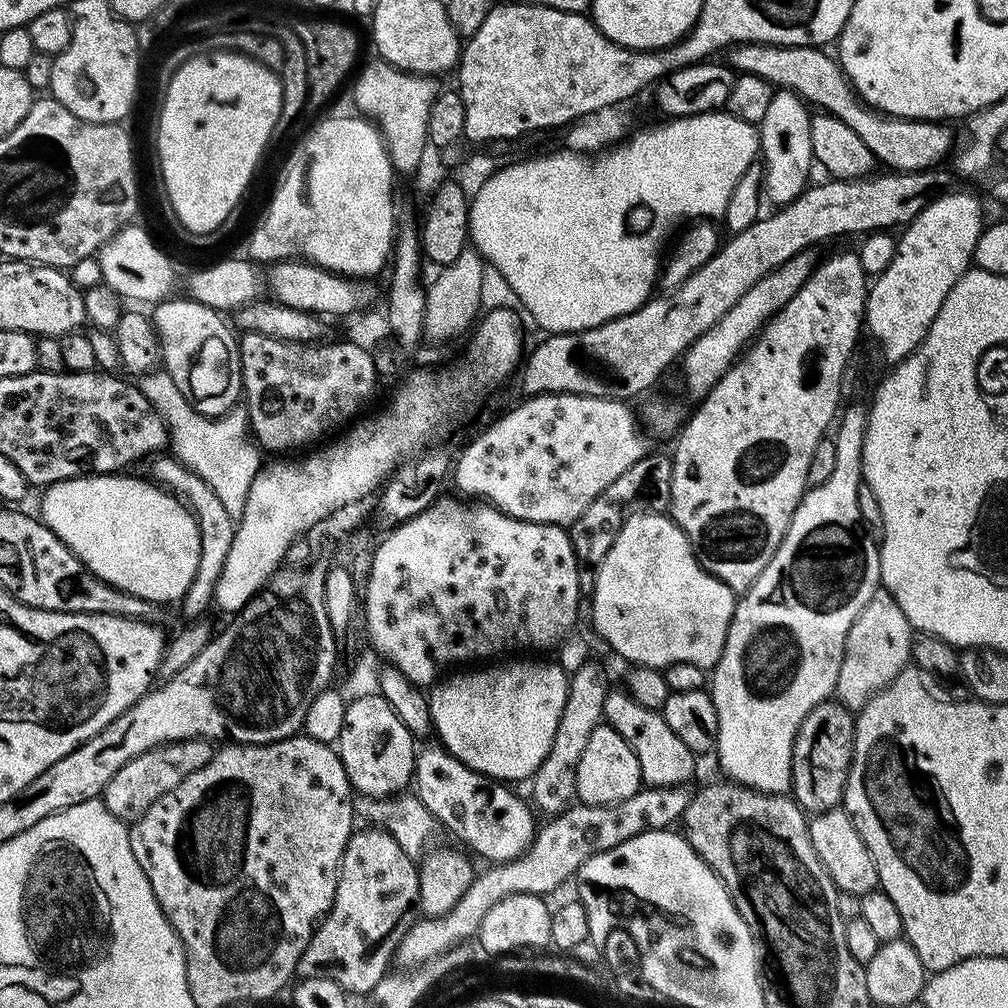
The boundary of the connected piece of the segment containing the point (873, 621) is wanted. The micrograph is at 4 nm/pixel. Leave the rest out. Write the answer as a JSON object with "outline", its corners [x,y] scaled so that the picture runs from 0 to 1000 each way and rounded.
{"outline":[[[876,581],[870,583],[868,589],[863,593],[863,597],[859,597],[859,601],[855,601],[851,613],[843,621],[843,629],[839,633],[839,641],[837,642],[835,661],[831,665],[828,693],[846,704],[856,702],[857,697],[868,687],[874,687],[896,663],[902,662],[905,654],[906,630],[905,618],[901,616],[899,609],[895,609],[895,601],[891,601],[891,597],[887,597],[887,593]]]}

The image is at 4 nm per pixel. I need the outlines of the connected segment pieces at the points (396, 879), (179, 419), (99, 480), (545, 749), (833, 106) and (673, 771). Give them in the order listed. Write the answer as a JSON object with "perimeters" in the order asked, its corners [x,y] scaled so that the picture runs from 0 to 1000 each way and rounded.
{"perimeters":[[[[377,820],[359,821],[361,822],[358,825],[357,822],[350,824],[343,835],[331,895],[321,912],[314,917],[313,924],[311,925],[304,942],[300,942],[300,950],[296,950],[294,959],[294,968],[298,972],[327,970],[327,974],[335,974],[337,981],[350,989],[364,989],[386,965],[393,940],[407,923],[407,919],[413,916],[417,900],[417,867],[414,854],[404,850],[392,831]]],[[[164,367],[144,369],[138,374],[137,383],[167,425],[170,451],[204,477],[229,514],[236,516],[243,505],[248,481],[260,463],[259,447],[248,434],[243,396],[237,395],[221,412],[209,414],[191,406]]],[[[108,470],[106,472],[78,472],[72,476],[63,476],[57,480],[49,480],[43,485],[44,493],[40,496],[39,515],[49,526],[68,544],[97,573],[109,577],[113,582],[125,585],[134,591],[140,591],[146,595],[164,597],[163,595],[178,596],[185,589],[188,577],[192,573],[192,565],[196,565],[196,554],[198,553],[198,527],[194,521],[194,513],[189,504],[184,502],[170,487],[164,486],[160,481],[150,475],[138,476],[135,472],[123,472],[127,470]]],[[[512,655],[497,663],[484,662],[488,661],[477,662],[480,663],[477,667],[460,667],[445,675],[438,674],[428,684],[425,699],[432,729],[437,729],[436,737],[443,742],[446,749],[471,766],[497,776],[523,775],[534,764],[534,760],[538,760],[538,752],[546,748],[546,736],[550,736],[550,724],[554,724],[558,700],[562,700],[564,668],[540,655]]],[[[732,44],[721,49],[721,63],[725,64],[731,72],[740,75],[751,75],[774,89],[781,89],[790,92],[795,99],[811,108],[822,111],[825,115],[831,116],[859,145],[863,145],[863,153],[869,155],[870,160],[878,168],[895,171],[918,171],[921,168],[928,168],[936,164],[936,159],[945,154],[944,131],[939,122],[930,121],[928,119],[900,119],[894,115],[882,115],[875,111],[870,111],[868,107],[861,106],[857,98],[849,92],[845,82],[841,79],[841,74],[833,66],[833,61],[828,55],[820,56],[818,49],[813,46],[797,48],[796,46],[780,46],[779,44]]],[[[621,685],[604,686],[599,697],[599,714],[606,722],[613,724],[617,732],[629,744],[629,752],[633,752],[636,775],[645,782],[673,782],[682,779],[683,773],[690,766],[691,747],[680,740],[661,720],[661,712],[655,706],[637,700]]]]}

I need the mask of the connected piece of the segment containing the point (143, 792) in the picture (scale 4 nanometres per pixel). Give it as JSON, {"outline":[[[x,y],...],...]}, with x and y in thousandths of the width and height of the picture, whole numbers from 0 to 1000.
{"outline":[[[199,732],[162,738],[145,744],[145,748],[137,748],[137,752],[129,752],[129,756],[125,756],[125,760],[121,760],[121,764],[117,764],[117,768],[113,768],[103,782],[101,793],[105,804],[124,815],[135,814],[138,810],[145,808],[145,804],[149,804],[149,800],[153,800],[153,796],[157,796],[157,792],[161,792],[161,788],[169,788],[173,780],[188,772],[188,768],[200,764],[211,749],[211,735]]]}

